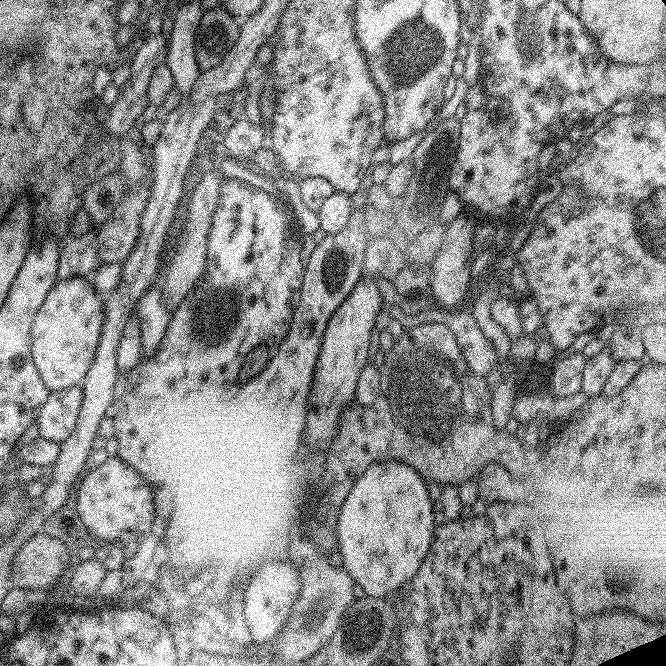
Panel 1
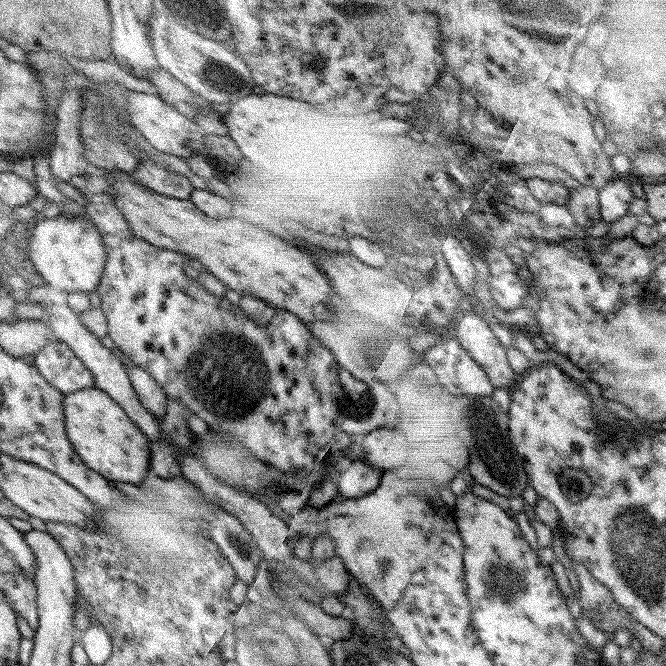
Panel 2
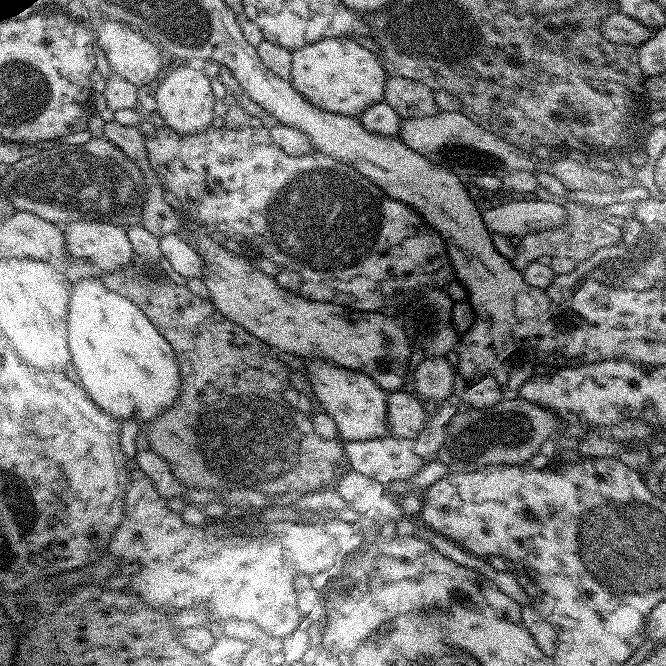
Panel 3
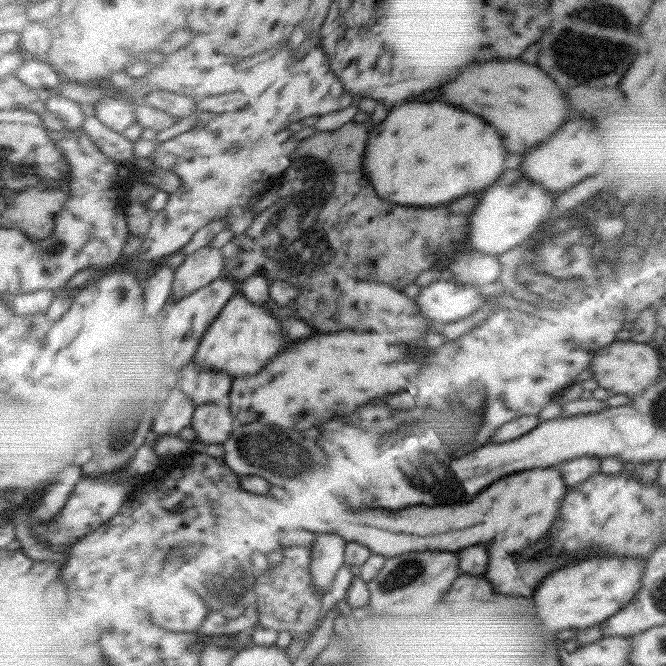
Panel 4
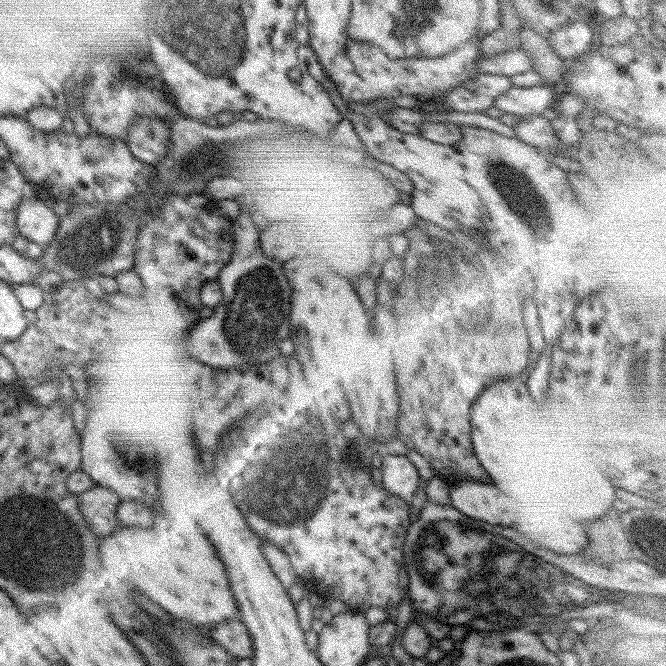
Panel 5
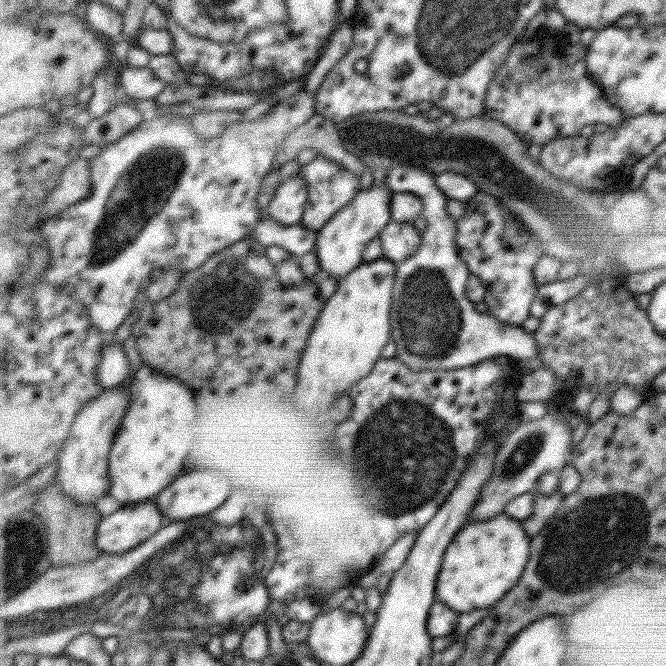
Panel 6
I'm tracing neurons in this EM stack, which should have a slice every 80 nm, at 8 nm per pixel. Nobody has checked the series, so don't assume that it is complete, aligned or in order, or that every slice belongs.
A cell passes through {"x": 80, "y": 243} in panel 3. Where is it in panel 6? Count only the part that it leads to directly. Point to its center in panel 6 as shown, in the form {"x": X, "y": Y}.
{"x": 194, "y": 494}

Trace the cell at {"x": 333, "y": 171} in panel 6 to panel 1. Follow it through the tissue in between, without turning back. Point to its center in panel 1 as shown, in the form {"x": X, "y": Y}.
{"x": 419, "y": 255}

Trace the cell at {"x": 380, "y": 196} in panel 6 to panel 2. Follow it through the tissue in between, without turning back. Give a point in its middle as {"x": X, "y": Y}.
{"x": 385, "y": 300}

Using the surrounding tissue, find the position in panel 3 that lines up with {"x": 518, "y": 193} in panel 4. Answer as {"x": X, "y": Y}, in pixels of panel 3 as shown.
{"x": 86, "y": 254}

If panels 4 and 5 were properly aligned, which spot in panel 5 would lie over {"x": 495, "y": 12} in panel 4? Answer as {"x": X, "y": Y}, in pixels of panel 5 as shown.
{"x": 649, "y": 471}

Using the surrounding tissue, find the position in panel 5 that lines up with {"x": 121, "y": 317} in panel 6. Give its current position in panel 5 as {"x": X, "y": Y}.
{"x": 545, "y": 325}

